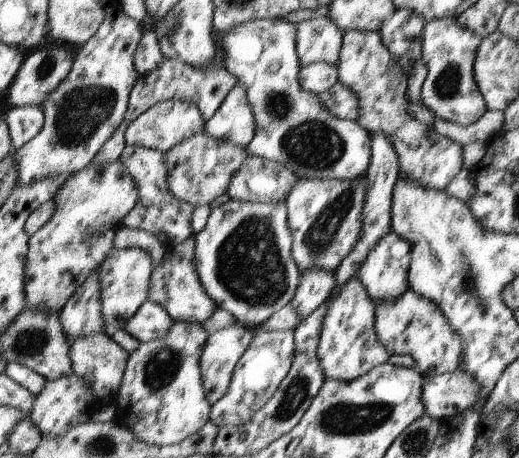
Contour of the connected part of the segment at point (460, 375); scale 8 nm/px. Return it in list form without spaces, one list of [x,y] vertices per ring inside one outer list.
[[[460,369],[441,375],[424,377],[424,413],[441,420],[472,407],[480,387]]]

